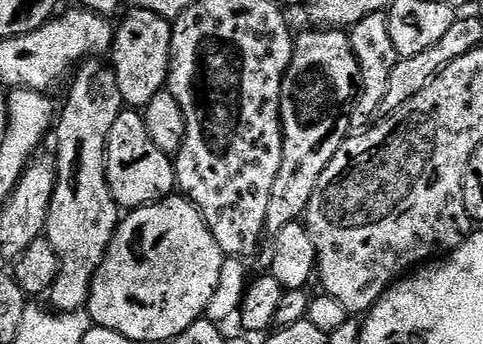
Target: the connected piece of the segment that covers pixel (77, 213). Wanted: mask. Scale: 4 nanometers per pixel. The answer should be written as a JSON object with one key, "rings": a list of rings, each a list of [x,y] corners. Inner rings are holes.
{"rings":[[[111,68],[106,69],[78,71],[79,79],[72,84],[71,91],[67,94],[67,103],[64,104],[60,114],[58,111],[57,121],[53,126],[55,186],[51,189],[45,237],[59,258],[59,271],[55,273],[55,283],[49,291],[49,299],[51,298],[52,302],[50,305],[59,312],[82,310],[86,307],[93,276],[103,262],[107,246],[111,243],[115,228],[121,221],[120,207],[115,205],[107,183],[107,137],[113,128],[113,120],[117,120],[117,116],[125,107],[121,92],[117,88],[115,71]]]}

